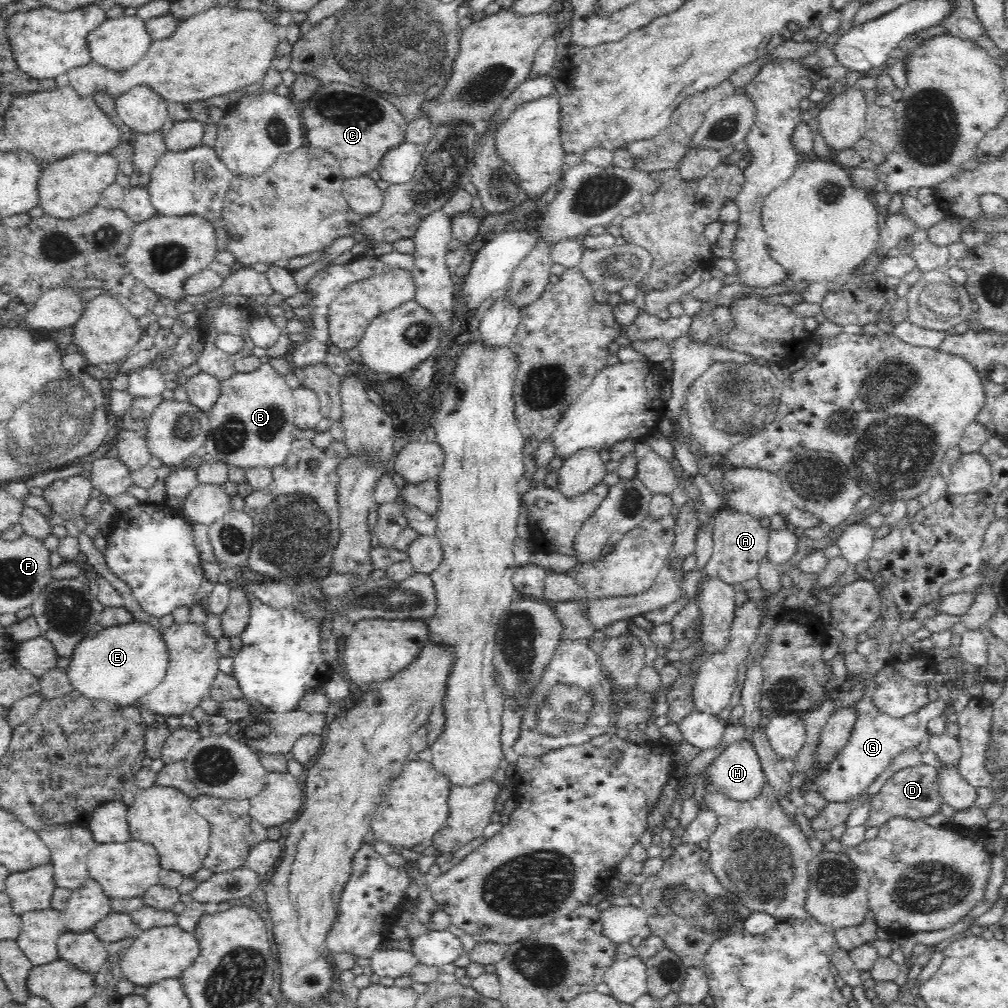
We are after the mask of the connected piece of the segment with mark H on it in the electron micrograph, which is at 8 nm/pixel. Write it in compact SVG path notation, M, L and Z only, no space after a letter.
M741 739L730 743L703 771L708 773L708 779L722 793L741 804L762 796L762 792L764 792L764 788L768 784L764 767L760 762L760 756L758 756L758 752L756 752L756 748L754 748L754 744L750 742L750 739Z

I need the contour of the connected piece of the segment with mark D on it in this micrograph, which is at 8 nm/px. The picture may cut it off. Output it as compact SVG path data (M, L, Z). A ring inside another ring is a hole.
M919 764L913 767L898 769L882 785L879 793L874 796L869 810L869 817L865 822L866 828L880 828L888 820L902 817L910 820L923 820L928 816L934 816L940 812L943 798L939 791L941 769L930 766L930 764Z

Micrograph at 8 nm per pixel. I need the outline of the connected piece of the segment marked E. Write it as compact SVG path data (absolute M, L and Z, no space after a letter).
M146 622L105 627L94 638L77 644L66 674L74 691L88 700L133 706L137 700L154 690L165 677L168 659L161 632Z

